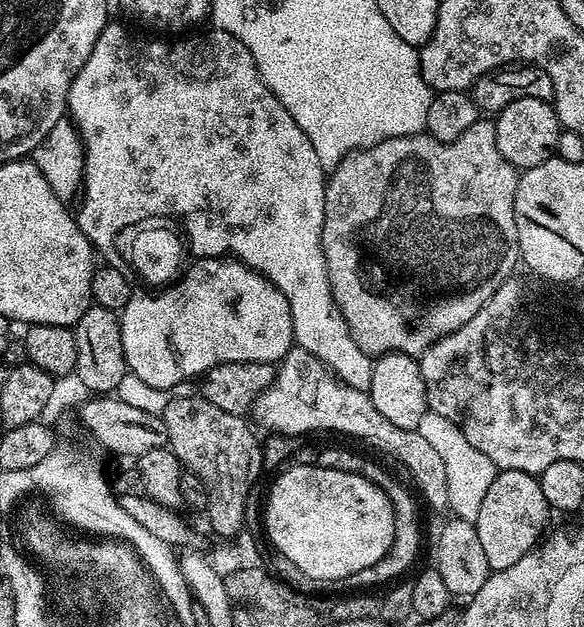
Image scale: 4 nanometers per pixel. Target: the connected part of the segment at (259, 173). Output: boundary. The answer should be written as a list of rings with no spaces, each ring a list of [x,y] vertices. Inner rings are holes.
[[[108,23],[104,27],[104,31],[100,35],[100,39],[96,43],[96,47],[92,49],[92,55],[88,55],[88,59],[84,63],[84,67],[80,67],[80,71],[76,75],[76,79],[72,83],[70,88],[70,100],[68,102],[68,113],[72,118],[73,124],[76,126],[79,134],[85,135],[84,137],[84,152],[86,155],[86,166],[82,169],[82,187],[80,190],[82,206],[76,209],[76,220],[80,231],[84,231],[84,235],[90,240],[91,245],[95,250],[102,251],[102,249],[115,248],[119,234],[129,228],[132,224],[138,224],[142,220],[148,220],[150,218],[166,219],[164,217],[179,217],[180,220],[186,224],[186,233],[190,236],[190,243],[188,239],[188,249],[195,254],[195,258],[201,259],[203,257],[231,257],[247,265],[248,268],[254,269],[257,273],[262,274],[266,280],[271,281],[272,284],[282,294],[284,299],[288,299],[288,307],[292,311],[292,327],[294,328],[294,345],[297,348],[308,351],[316,359],[320,359],[320,363],[326,366],[335,377],[338,378],[342,384],[352,387],[353,389],[360,389],[363,391],[369,390],[372,383],[372,375],[375,362],[372,357],[366,354],[356,345],[356,340],[352,339],[352,335],[348,331],[348,323],[344,323],[342,313],[338,309],[337,303],[334,302],[334,296],[332,295],[332,287],[330,286],[330,280],[328,279],[328,267],[326,266],[326,256],[322,250],[322,228],[324,227],[324,203],[326,202],[326,182],[328,180],[327,170],[322,168],[320,159],[316,159],[316,151],[312,148],[312,143],[308,139],[308,135],[304,135],[304,131],[300,131],[300,127],[296,123],[296,119],[292,119],[292,115],[288,115],[288,111],[284,107],[284,103],[280,103],[280,99],[276,99],[276,95],[266,86],[262,81],[262,76],[258,74],[258,68],[256,63],[252,59],[252,55],[248,51],[248,47],[244,47],[244,43],[239,37],[234,37],[231,33],[226,33],[223,29],[217,27],[210,27],[207,33],[202,33],[199,37],[182,37],[179,41],[149,41],[146,37],[133,37],[128,30],[122,25],[114,25],[114,23]]]

